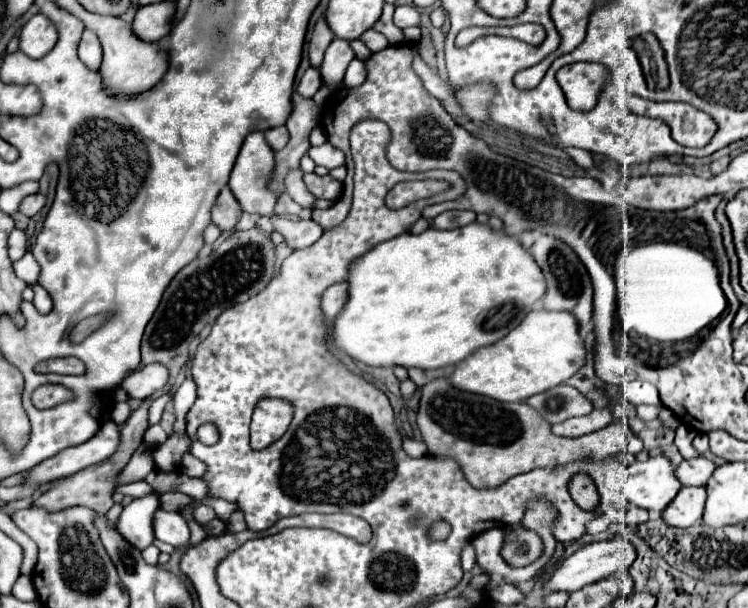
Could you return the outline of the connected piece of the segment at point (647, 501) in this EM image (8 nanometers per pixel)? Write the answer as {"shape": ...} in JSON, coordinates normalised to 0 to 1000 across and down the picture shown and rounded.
{"shape":[[[874,748],[866,758],[850,758],[829,781],[829,804],[842,827],[882,844],[912,804],[901,785],[901,765],[890,748]]]}

